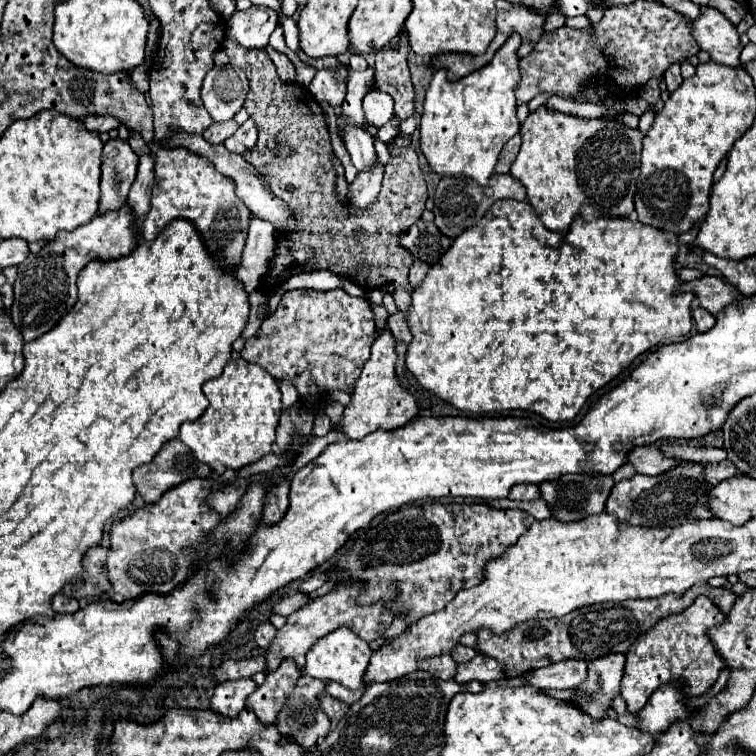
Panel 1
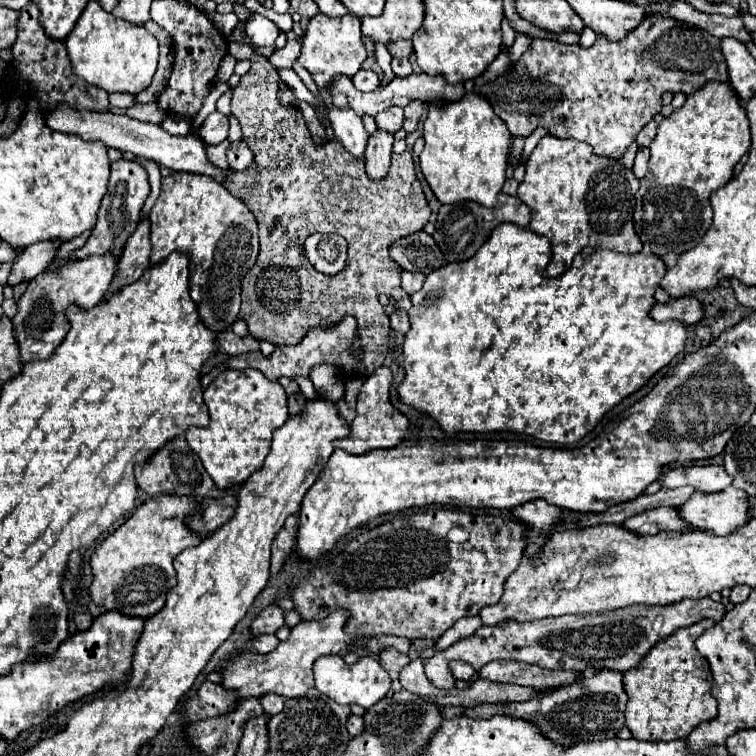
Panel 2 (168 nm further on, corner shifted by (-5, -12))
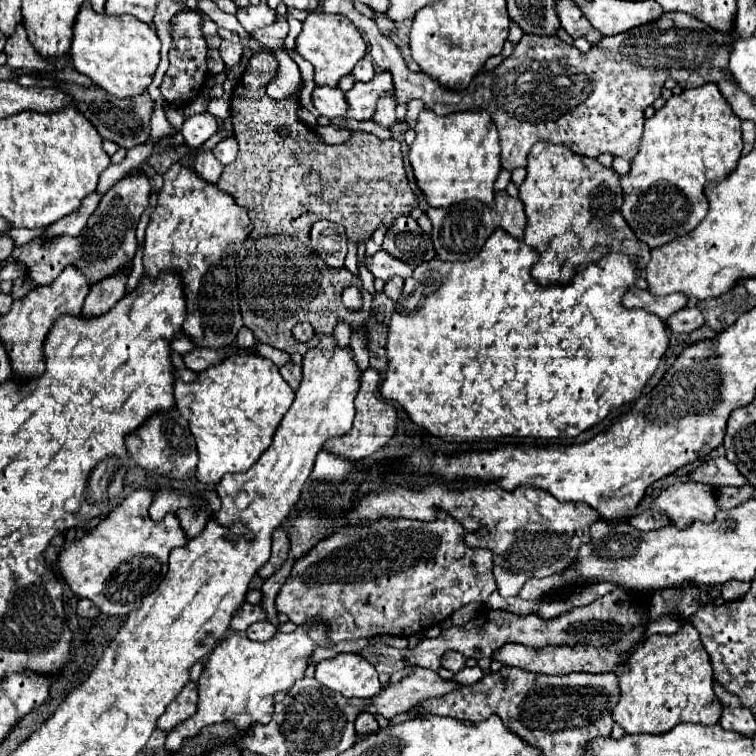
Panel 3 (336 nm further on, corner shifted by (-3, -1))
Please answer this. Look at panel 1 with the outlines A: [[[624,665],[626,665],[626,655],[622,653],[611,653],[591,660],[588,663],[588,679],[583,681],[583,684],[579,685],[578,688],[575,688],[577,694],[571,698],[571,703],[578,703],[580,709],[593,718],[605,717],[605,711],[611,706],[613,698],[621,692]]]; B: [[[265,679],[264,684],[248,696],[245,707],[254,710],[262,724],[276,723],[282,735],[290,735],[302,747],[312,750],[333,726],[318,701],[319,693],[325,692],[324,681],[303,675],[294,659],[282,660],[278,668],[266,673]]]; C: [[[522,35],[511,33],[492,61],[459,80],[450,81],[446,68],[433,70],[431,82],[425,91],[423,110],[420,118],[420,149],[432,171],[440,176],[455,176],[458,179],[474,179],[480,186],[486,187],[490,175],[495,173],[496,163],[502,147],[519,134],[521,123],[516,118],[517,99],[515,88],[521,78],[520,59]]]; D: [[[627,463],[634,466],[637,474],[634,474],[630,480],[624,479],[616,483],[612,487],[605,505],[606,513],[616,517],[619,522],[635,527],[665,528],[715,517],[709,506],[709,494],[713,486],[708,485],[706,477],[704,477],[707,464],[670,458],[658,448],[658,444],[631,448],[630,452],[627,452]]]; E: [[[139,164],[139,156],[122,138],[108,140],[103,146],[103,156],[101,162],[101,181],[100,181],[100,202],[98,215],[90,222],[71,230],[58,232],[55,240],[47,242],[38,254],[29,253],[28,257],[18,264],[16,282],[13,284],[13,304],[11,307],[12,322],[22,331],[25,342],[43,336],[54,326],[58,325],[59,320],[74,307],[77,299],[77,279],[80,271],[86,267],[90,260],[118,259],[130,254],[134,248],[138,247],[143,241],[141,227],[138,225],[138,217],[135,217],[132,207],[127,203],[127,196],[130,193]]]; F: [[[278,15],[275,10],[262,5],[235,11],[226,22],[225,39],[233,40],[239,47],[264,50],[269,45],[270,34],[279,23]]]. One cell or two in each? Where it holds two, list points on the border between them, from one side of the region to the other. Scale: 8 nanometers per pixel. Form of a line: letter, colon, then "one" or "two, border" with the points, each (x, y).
A: one
B: two, border (303, 675), (296, 681), (292, 693), (277, 712), (275, 722)
C: one
D: two, border (681, 463), (667, 468), (658, 475), (637, 473)
E: two, border (126, 203), (120, 207), (115, 207), (98, 214)
F: one

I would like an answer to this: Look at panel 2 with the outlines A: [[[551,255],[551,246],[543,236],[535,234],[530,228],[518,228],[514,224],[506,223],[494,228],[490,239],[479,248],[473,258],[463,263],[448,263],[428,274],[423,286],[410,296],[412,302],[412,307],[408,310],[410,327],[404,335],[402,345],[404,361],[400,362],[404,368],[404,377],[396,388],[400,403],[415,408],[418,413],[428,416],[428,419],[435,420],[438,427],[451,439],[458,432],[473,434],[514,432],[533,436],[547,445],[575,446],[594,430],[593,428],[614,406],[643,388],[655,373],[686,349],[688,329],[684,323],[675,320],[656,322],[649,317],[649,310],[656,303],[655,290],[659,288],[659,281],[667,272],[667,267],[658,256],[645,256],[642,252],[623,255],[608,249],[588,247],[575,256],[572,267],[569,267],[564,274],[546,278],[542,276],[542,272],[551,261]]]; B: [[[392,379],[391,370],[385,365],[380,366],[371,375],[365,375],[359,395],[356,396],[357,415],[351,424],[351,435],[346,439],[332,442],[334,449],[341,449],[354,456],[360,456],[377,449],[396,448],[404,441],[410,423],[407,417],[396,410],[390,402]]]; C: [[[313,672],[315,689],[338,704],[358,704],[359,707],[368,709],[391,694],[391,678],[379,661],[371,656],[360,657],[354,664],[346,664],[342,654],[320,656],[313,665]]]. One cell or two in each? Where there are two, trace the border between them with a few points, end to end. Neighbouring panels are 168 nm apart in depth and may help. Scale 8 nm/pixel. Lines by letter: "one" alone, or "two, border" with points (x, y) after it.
A: one
B: one
C: one

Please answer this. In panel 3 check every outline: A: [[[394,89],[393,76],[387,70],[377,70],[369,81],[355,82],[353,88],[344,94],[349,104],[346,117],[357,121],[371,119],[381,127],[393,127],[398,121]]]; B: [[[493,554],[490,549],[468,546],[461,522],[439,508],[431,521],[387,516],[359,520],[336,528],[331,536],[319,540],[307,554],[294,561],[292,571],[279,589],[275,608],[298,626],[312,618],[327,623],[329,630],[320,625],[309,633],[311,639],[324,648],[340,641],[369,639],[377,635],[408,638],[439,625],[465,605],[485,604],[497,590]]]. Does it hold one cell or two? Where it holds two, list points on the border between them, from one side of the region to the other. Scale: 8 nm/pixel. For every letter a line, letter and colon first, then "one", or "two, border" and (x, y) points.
A: two, border (393, 92), (387, 92), (376, 103), (372, 118)
B: one

